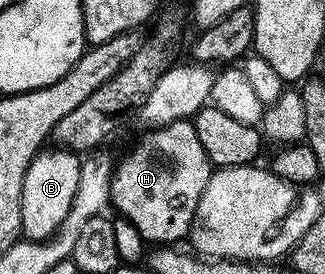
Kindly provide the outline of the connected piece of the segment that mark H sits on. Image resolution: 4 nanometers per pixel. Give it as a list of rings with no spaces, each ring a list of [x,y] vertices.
[[[178,121],[152,128],[124,159],[119,159],[112,176],[111,205],[121,218],[130,220],[148,244],[180,244],[192,233],[200,198],[214,177],[214,167],[198,140],[191,121]]]

